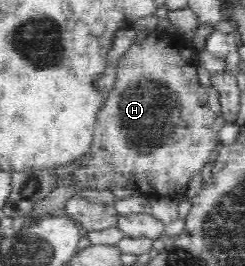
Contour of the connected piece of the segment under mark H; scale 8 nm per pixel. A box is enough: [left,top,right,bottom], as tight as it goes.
[68,30,219,198]

